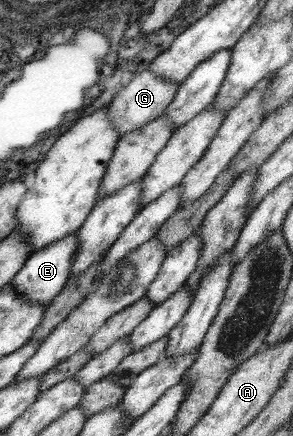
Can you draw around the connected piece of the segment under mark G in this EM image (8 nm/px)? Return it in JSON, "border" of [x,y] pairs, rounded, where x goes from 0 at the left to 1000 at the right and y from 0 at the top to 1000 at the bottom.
{"border":[[[502,156],[488,165],[474,165],[427,202],[399,213],[399,222],[386,225],[372,239],[369,264],[396,291],[406,314],[502,289],[505,282],[553,264],[560,250],[590,232],[608,200],[611,193],[597,188],[543,183],[543,174],[529,174],[529,167]]]}

